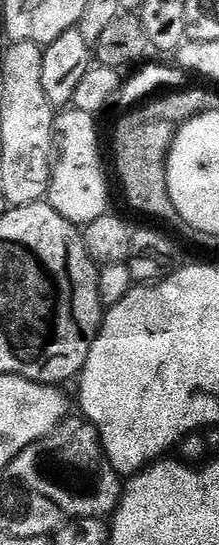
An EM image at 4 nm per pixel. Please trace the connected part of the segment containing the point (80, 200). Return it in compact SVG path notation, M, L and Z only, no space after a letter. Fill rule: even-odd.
M65 109L55 119L56 162L49 180L47 202L74 225L84 225L103 217L110 210L109 183L101 164L101 143L97 140L95 115Z

